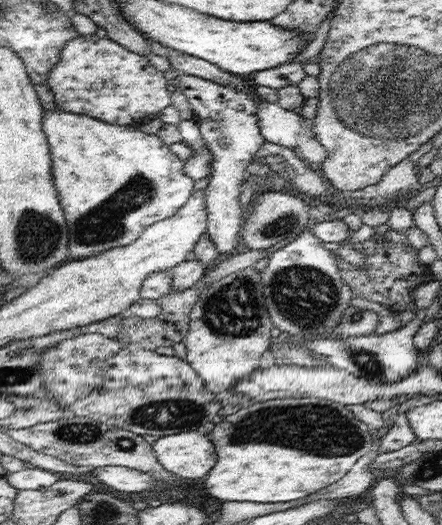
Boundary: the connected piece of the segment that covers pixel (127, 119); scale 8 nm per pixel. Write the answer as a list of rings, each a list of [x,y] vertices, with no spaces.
[[[92,34],[88,36],[77,36],[75,39],[71,39],[66,47],[62,49],[59,61],[49,74],[47,83],[55,97],[56,105],[62,110],[88,115],[89,117],[94,117],[95,119],[100,119],[101,121],[105,121],[105,123],[111,123],[113,125],[135,125],[138,127],[141,125],[144,118],[149,118],[155,113],[159,114],[165,107],[171,105],[171,88],[167,85],[167,81],[168,80],[163,76],[163,71],[159,71],[156,66],[148,60],[147,56],[129,51],[126,47],[119,45],[119,43],[109,39],[107,36],[101,38]]]

